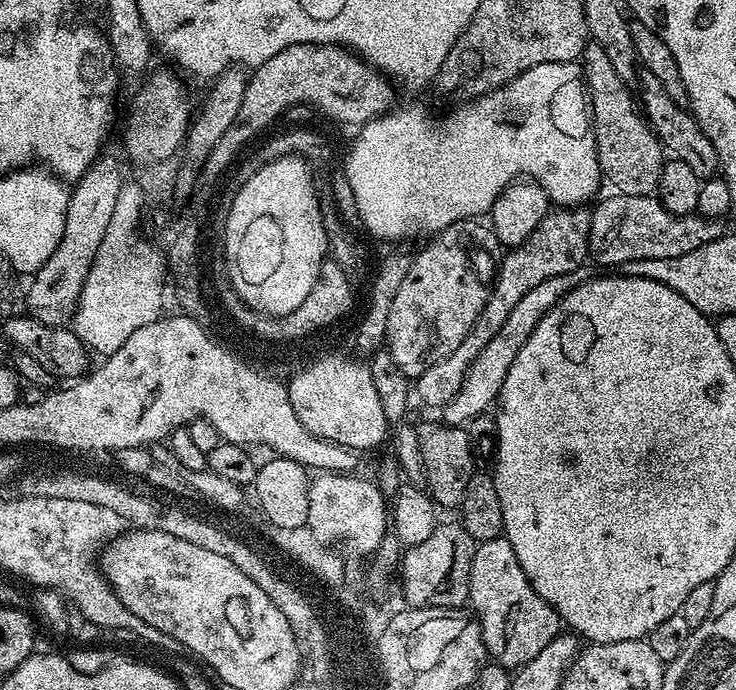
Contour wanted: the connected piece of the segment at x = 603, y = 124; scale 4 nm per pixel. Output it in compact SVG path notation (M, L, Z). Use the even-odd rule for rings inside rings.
M592 42L584 49L582 71L586 91L590 101L592 114L592 132L596 136L596 153L600 163L603 179L613 184L615 191L621 196L650 196L656 191L656 183L666 159L665 145L656 137L647 119L642 117L641 109L634 99L633 89L610 66L610 58L606 58L606 50Z

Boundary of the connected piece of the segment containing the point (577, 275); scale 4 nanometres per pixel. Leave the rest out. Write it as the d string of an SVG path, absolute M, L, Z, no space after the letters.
M581 266L566 274L546 278L546 282L538 282L538 286L533 286L522 298L522 302L518 302L518 306L514 306L514 310L510 310L509 316L506 317L506 323L498 329L498 334L494 334L494 338L490 338L486 350L482 350L482 354L478 354L478 358L474 358L474 362L466 374L466 382L462 384L462 390L442 409L443 415L448 415L452 419L449 421L452 422L467 422L476 416L485 415L491 409L488 407L491 404L493 407L497 403L502 386L506 382L506 374L510 370L514 358L518 358L518 350L522 350L522 346L526 346L526 338L530 338L530 334L538 326L538 322L542 322L544 315L566 293L577 288L579 284L593 279L593 276L594 272L591 272L588 266Z

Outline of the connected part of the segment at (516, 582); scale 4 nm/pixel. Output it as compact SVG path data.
M503 535L477 543L474 562L470 566L468 604L476 621L480 624L484 645L488 647L488 656L495 663L501 664L502 667L509 670L518 670L526 662L538 658L538 654L542 654L542 650L546 650L548 643L562 632L560 615L536 593L534 586L526 578L522 566L518 566L514 546L510 546L510 542L505 540Z

